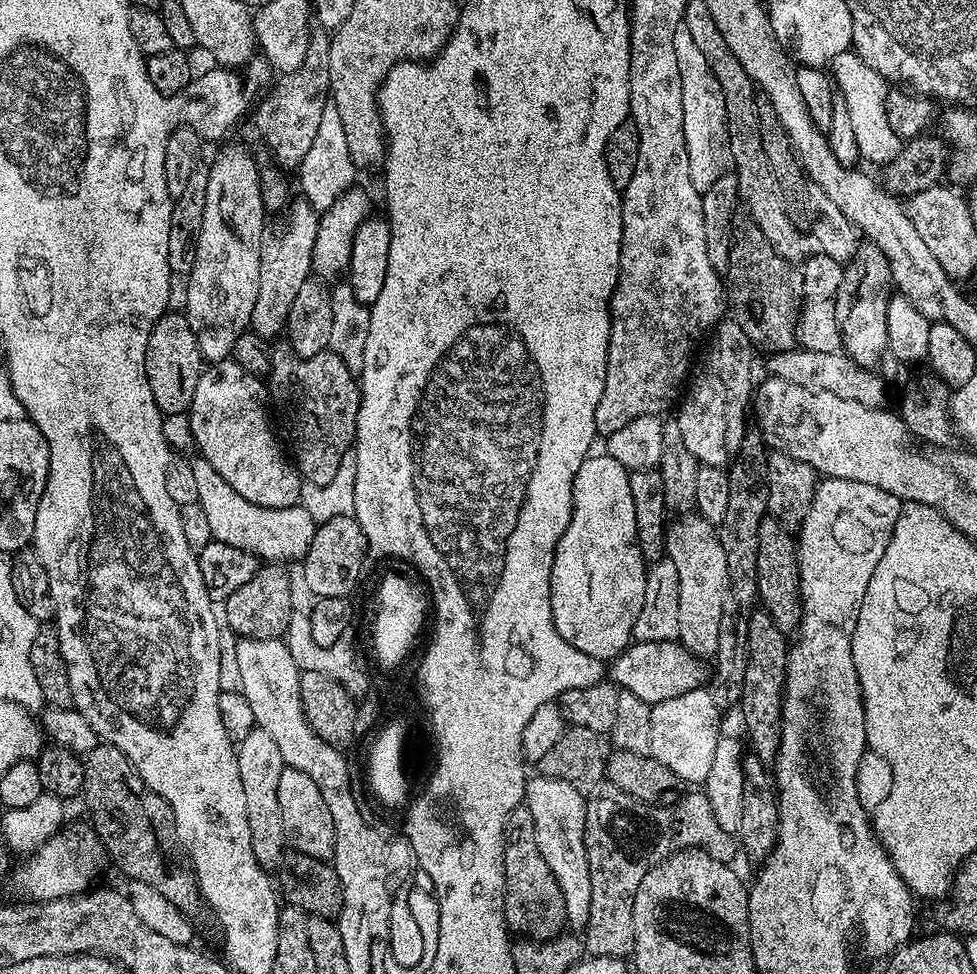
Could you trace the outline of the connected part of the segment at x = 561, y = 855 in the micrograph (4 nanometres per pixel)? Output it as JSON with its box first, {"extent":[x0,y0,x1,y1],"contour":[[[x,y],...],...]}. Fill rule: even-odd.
{"extent":[523,774,590,930],"contour":[[[536,774],[533,780],[531,777],[527,781],[523,803],[534,816],[534,838],[538,842],[538,851],[546,860],[546,866],[550,866],[566,898],[567,927],[572,930],[583,930],[588,926],[588,915],[590,914],[590,866],[584,845],[585,793],[574,790],[570,782],[562,782],[543,774]]]}

